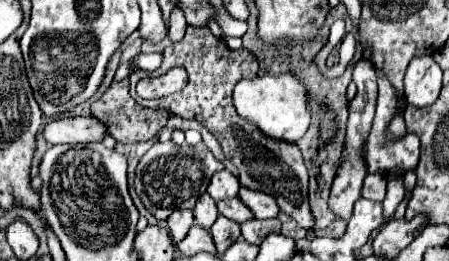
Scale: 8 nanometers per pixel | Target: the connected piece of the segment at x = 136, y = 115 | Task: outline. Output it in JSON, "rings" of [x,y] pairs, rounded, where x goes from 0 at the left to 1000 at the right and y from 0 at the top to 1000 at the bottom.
{"rings":[[[254,307],[249,330],[214,391],[205,391],[205,444],[232,467],[241,490],[241,513],[254,521],[263,544],[303,552],[303,544],[321,544],[321,536],[352,521],[352,506],[370,483],[379,429],[374,421],[330,421],[330,414],[307,406],[285,368],[285,307]]]}

